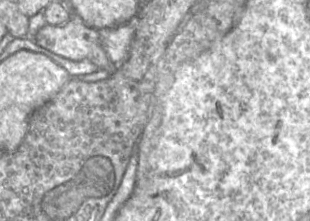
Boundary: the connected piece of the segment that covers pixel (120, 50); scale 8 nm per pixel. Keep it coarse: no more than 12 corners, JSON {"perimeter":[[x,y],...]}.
{"perimeter":[[133,19],[98,31],[100,46],[115,65],[128,56]]}

